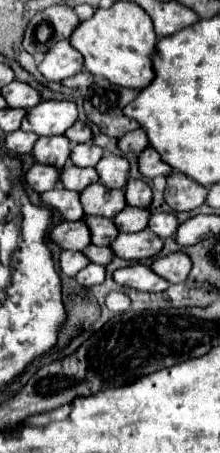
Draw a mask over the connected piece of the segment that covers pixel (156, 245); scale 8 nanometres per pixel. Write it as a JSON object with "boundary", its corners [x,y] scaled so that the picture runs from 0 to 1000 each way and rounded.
{"boundary":[[[641,508],[641,512],[550,512],[514,534],[505,547],[523,565],[714,565],[741,547],[741,530],[714,525],[686,508]]]}

